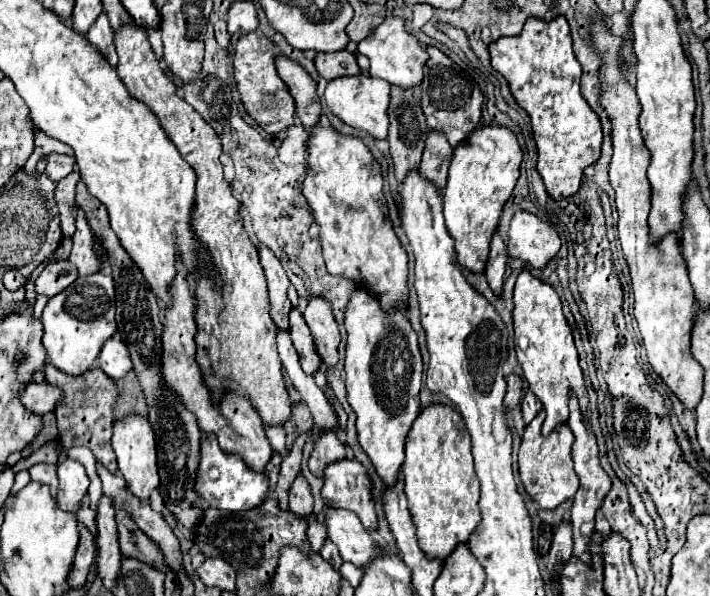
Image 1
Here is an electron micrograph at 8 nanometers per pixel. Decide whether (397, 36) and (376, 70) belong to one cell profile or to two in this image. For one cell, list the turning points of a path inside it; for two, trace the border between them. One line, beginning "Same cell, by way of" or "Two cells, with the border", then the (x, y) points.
Same cell, by way of (385, 51)

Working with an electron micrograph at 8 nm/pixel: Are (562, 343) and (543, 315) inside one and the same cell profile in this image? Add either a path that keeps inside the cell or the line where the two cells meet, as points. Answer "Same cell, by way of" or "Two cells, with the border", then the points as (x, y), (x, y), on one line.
Same cell, by way of (557, 342), (550, 322)

